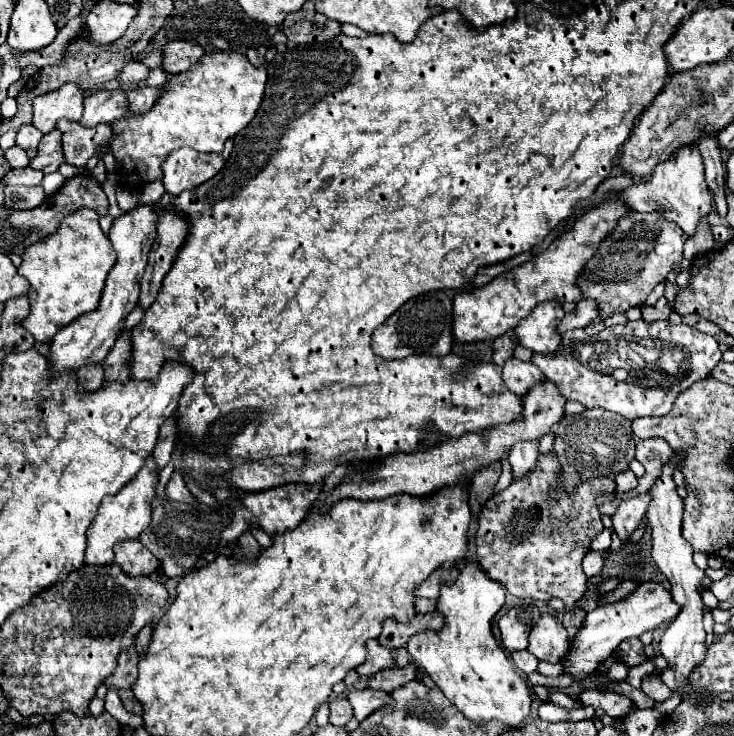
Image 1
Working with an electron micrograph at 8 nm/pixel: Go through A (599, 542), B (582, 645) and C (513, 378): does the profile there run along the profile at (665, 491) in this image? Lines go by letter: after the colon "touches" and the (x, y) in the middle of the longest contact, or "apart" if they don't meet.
A: apart
B: touches (675, 603)
C: apart

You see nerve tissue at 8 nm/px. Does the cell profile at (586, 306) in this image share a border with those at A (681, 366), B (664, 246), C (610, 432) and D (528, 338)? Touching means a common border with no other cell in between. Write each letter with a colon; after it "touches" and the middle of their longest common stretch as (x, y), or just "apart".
A: touches (572, 329)
B: touches (594, 301)
C: apart
D: touches (558, 324)

